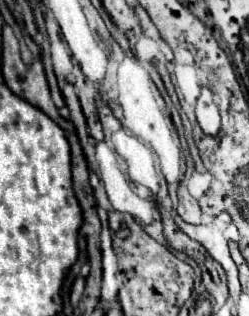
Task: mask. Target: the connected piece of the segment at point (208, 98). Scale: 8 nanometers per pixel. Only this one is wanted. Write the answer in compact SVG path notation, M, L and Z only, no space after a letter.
M209 88L201 90L201 96L197 100L197 122L201 126L201 130L207 136L217 136L217 132L221 130L221 114L219 114L219 106L215 100L215 94Z

